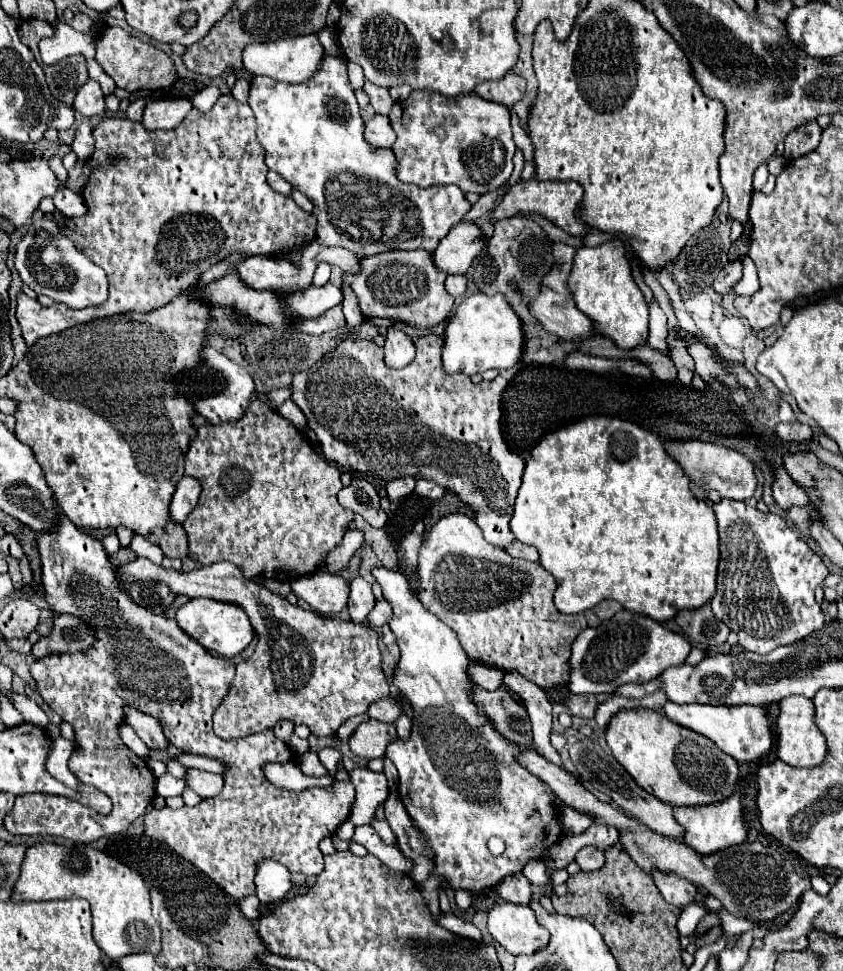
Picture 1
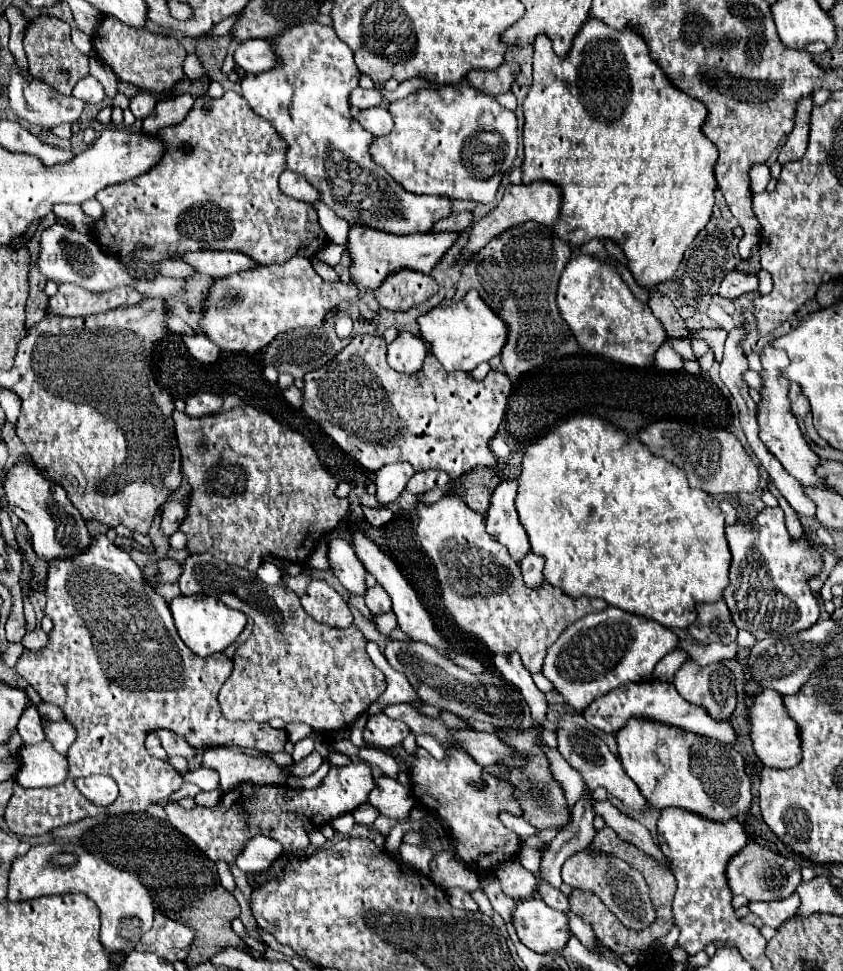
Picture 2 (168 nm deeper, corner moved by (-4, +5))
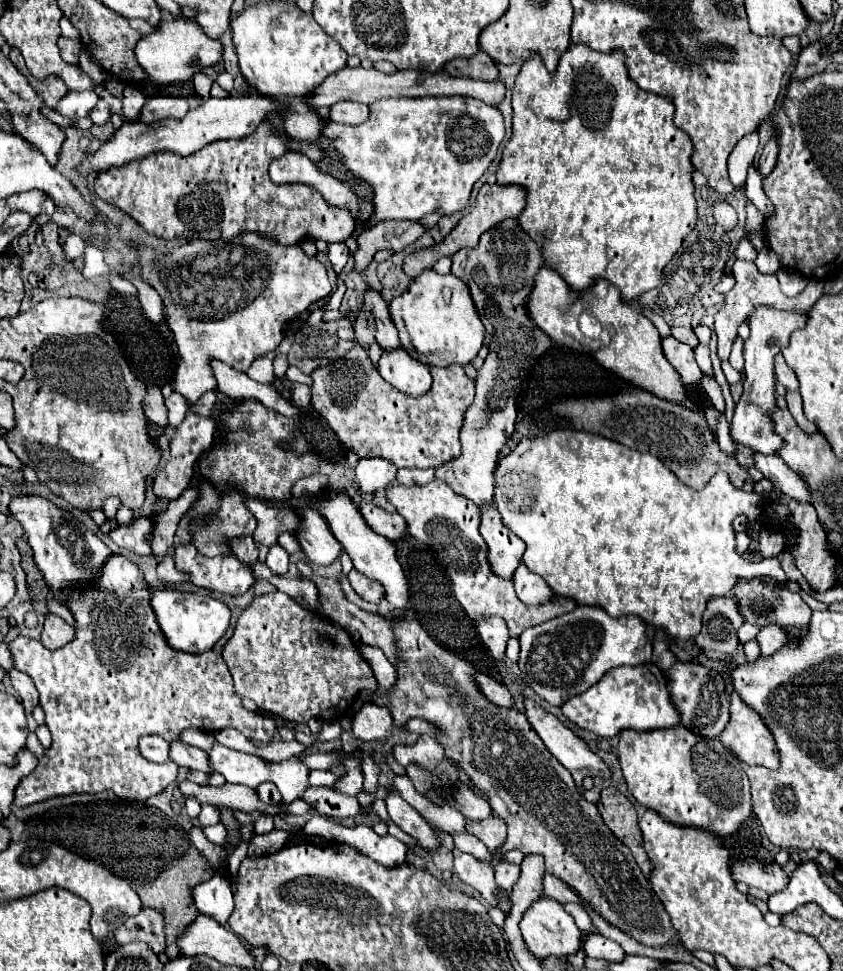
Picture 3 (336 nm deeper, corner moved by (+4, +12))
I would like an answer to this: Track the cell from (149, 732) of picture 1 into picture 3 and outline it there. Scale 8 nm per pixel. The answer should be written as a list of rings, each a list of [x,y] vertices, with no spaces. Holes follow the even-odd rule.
[[[174,740],[170,746],[170,760],[174,760],[178,766],[186,766],[192,770],[200,770],[204,774],[212,774],[208,752],[202,748],[194,748],[194,746]]]

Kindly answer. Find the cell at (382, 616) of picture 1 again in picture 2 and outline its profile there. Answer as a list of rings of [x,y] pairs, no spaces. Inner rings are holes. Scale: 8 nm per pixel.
[[[372,587],[368,589],[366,593],[366,607],[372,611],[372,615],[384,615],[388,613],[392,607],[390,607],[390,597],[386,595],[386,591],[382,587]]]

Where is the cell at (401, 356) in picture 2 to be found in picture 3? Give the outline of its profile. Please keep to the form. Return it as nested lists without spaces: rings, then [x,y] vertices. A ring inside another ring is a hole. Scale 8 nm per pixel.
[[[400,348],[382,352],[378,372],[388,384],[404,392],[406,396],[424,396],[432,384],[428,366],[416,364],[416,360],[406,356],[406,352],[402,352]]]

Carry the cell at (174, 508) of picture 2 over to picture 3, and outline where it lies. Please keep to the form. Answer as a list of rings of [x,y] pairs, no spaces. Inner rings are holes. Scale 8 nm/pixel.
[[[134,518],[128,526],[116,526],[108,532],[114,544],[134,554],[152,554],[150,550],[150,518]]]

